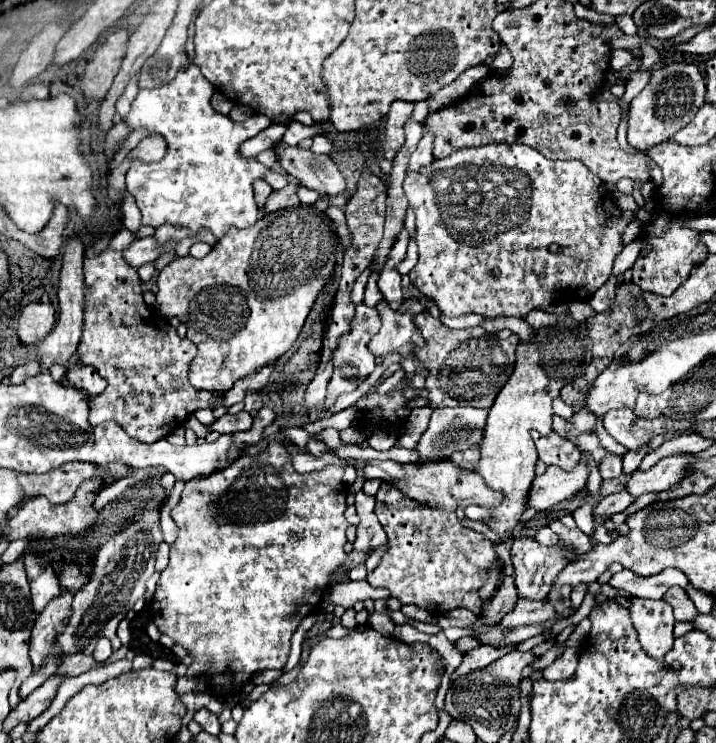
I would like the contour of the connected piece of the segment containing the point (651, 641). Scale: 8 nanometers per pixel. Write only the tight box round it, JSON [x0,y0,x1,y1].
[630,597,676,663]

